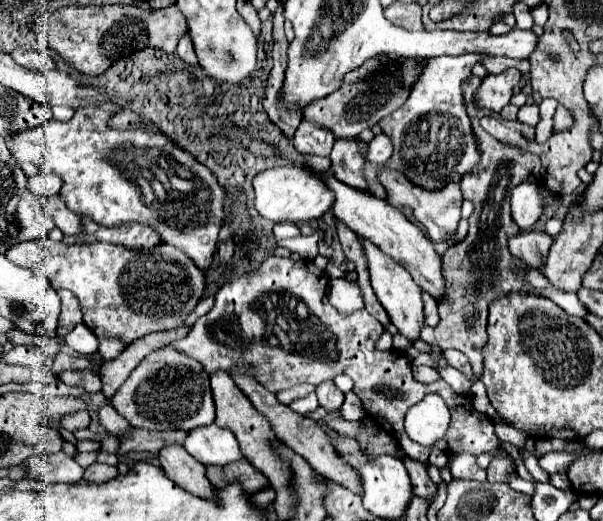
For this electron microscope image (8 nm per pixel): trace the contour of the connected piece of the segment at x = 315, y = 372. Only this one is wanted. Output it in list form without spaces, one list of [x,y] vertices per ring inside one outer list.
[[[268,256],[250,276],[226,282],[216,294],[214,308],[194,322],[186,338],[172,342],[172,346],[196,358],[208,374],[244,366],[274,394],[302,382],[318,386],[320,382],[334,380],[336,374],[346,374],[352,378],[352,390],[362,400],[366,414],[390,432],[410,458],[420,462],[428,462],[432,448],[410,440],[404,430],[404,416],[426,394],[440,394],[452,414],[448,434],[434,448],[446,454],[496,454],[502,448],[492,418],[474,410],[470,396],[456,394],[442,378],[432,384],[416,382],[410,360],[402,352],[380,352],[374,348],[384,326],[366,310],[342,316],[326,298],[328,284],[328,274],[318,270],[312,260]]]

